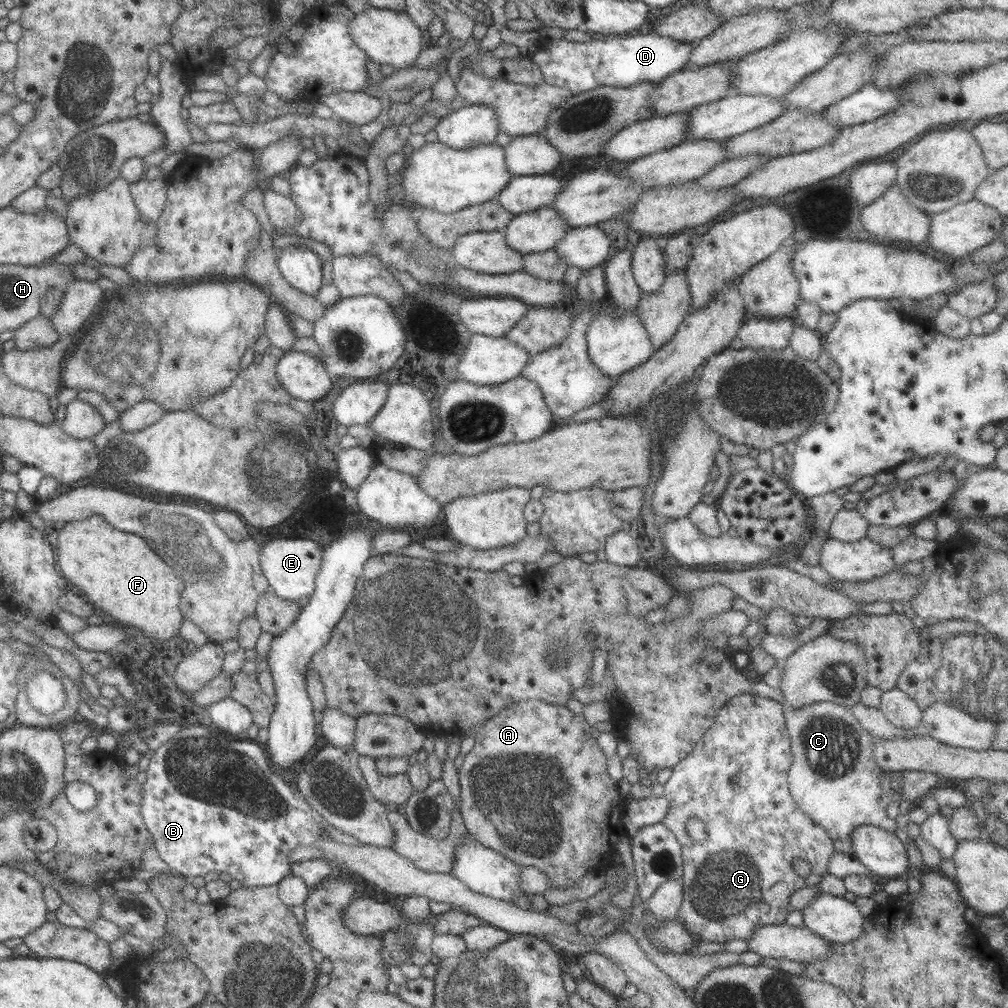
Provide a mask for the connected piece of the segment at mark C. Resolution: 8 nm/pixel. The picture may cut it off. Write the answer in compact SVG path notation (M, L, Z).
M817 701L800 707L782 707L791 742L793 762L787 772L789 794L795 804L820 824L833 841L845 841L861 825L894 832L895 821L888 818L885 806L892 797L881 792L877 777L882 770L875 764L873 737L865 731L847 706Z

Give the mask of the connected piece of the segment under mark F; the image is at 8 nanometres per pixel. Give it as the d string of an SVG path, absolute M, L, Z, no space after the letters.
M97 515L65 523L56 540L61 576L87 596L97 613L105 612L118 627L143 632L154 644L177 636L183 619L178 606L184 582L145 540L119 532Z

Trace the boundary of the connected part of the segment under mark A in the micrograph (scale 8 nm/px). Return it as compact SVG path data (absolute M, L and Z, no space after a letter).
M539 699L514 701L509 706L500 709L496 715L489 717L476 732L474 746L464 754L463 762L458 771L458 785L460 786L460 811L466 832L471 833L477 842L496 850L503 856L510 858L522 867L537 867L543 876L547 876L551 889L565 889L575 884L587 872L604 871L609 865L611 856L615 853L616 845L622 836L629 837L622 818L627 798L617 791L617 782L607 775L605 766L607 757L599 749L595 739L591 738L591 727L588 726L582 713L571 712L565 705L554 705Z

